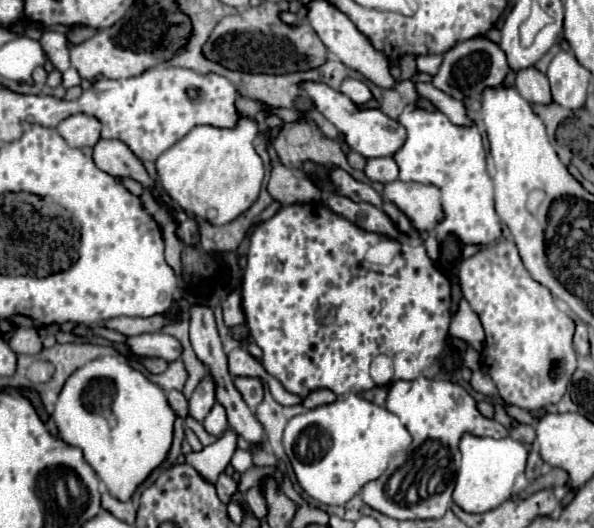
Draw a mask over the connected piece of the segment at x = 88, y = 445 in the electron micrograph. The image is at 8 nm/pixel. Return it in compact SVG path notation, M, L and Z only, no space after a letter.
M114 356L94 358L80 366L66 380L54 410L58 438L82 450L84 460L120 502L128 502L152 470L166 460L174 420L166 392Z

